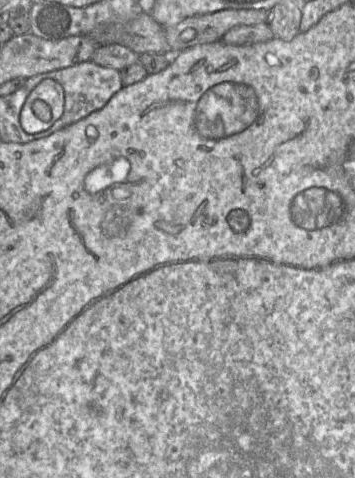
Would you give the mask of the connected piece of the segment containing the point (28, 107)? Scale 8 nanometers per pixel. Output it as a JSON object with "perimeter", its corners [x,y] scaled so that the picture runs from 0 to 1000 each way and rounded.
{"perimeter":[[[115,169],[62,222],[54,243],[62,270],[79,280],[138,270],[175,243],[180,213],[180,188],[161,169]]]}

